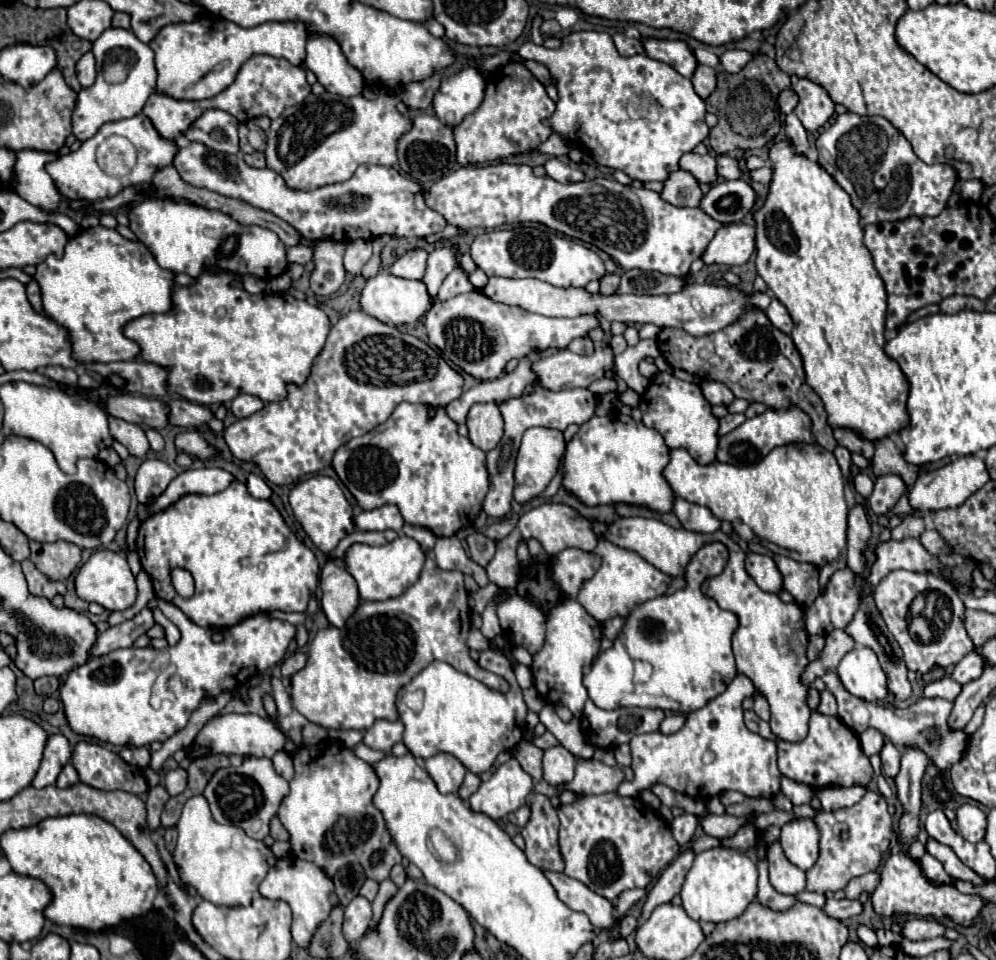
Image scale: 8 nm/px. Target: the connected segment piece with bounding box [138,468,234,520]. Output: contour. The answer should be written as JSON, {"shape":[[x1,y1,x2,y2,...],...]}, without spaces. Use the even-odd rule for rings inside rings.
{"shape":[[190,468,182,474,178,474,170,482,166,492,158,500,154,500,154,504,150,508,138,506,138,518,144,520,152,512,168,508,170,504,174,504,184,494,216,494,216,492,222,492,232,484,232,480,234,480,234,476,222,468,200,468,200,470]]}

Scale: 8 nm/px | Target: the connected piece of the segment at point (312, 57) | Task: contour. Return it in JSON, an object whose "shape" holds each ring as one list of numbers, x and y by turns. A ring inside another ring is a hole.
{"shape":[[314,34,308,38,304,66,312,70,318,82,332,94,356,96,364,90,362,74,342,56,342,48,332,36]]}

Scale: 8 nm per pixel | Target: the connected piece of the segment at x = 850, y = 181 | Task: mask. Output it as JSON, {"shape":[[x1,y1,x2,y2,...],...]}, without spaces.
{"shape":[[840,114,836,122,816,140,818,162,852,196,860,210,860,224,884,220,904,220,908,216,938,216,958,180,956,170,946,164,928,166,922,162,910,142,888,120,874,116]]}

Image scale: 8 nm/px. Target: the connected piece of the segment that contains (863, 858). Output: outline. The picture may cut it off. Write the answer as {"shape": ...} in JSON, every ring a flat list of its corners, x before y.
{"shape":[[868,790,862,800,850,808,820,812,818,816,814,816,820,828,820,858,810,870,806,870,810,892,824,894,826,890,842,890,850,878,862,876,880,866,880,860,888,850,892,836,892,816,886,808,886,800,880,794]]}

